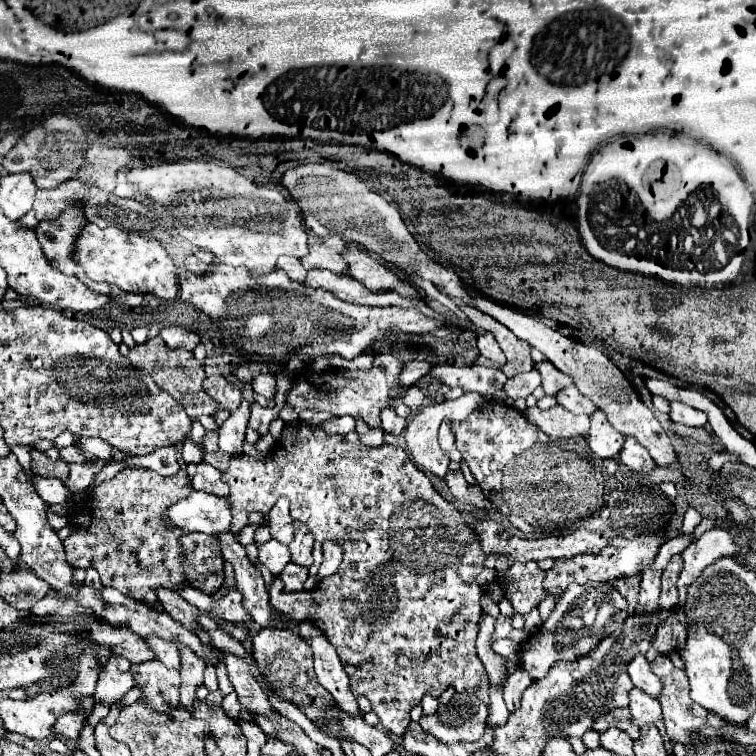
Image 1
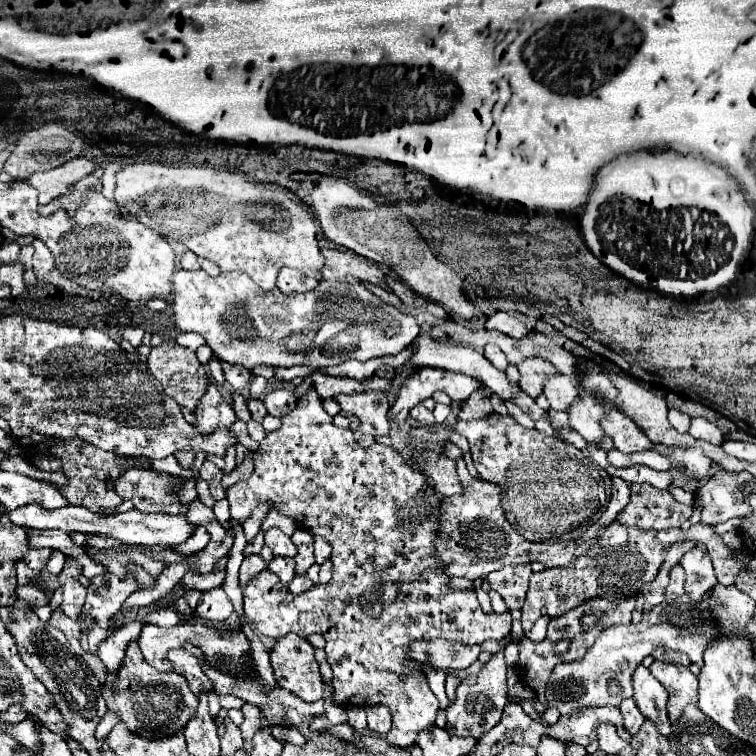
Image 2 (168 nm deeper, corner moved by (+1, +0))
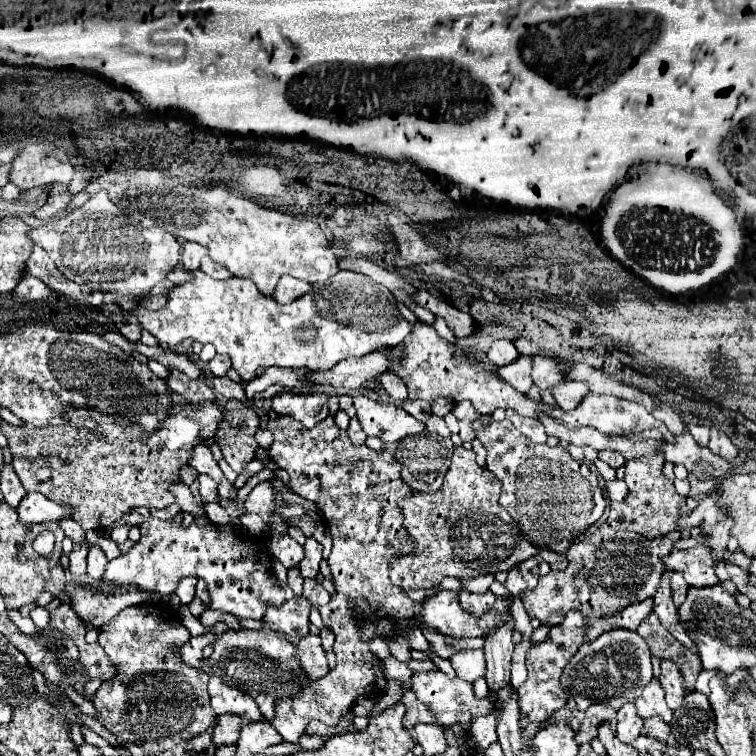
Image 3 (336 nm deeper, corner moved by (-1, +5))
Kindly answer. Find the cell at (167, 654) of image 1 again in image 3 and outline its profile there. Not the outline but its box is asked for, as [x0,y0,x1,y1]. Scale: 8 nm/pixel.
[209,675,263,721]

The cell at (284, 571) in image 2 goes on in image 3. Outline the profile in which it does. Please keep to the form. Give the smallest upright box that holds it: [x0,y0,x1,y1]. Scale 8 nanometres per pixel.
[287,569,303,595]

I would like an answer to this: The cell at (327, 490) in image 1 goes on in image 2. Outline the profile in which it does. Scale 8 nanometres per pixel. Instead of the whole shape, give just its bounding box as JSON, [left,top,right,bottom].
[227,388,511,748]

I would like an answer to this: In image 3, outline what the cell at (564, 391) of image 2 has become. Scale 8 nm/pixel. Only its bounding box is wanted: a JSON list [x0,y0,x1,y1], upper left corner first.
[533,357,563,391]

